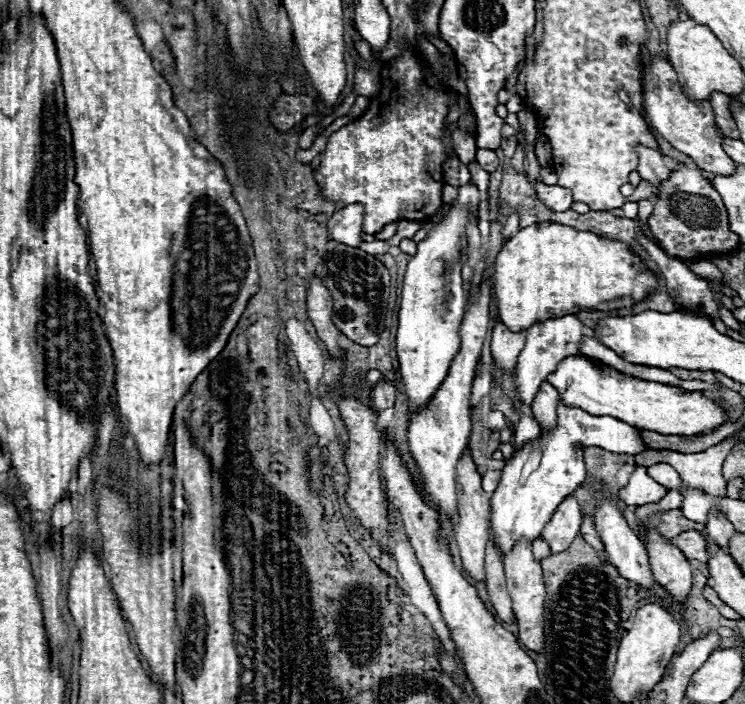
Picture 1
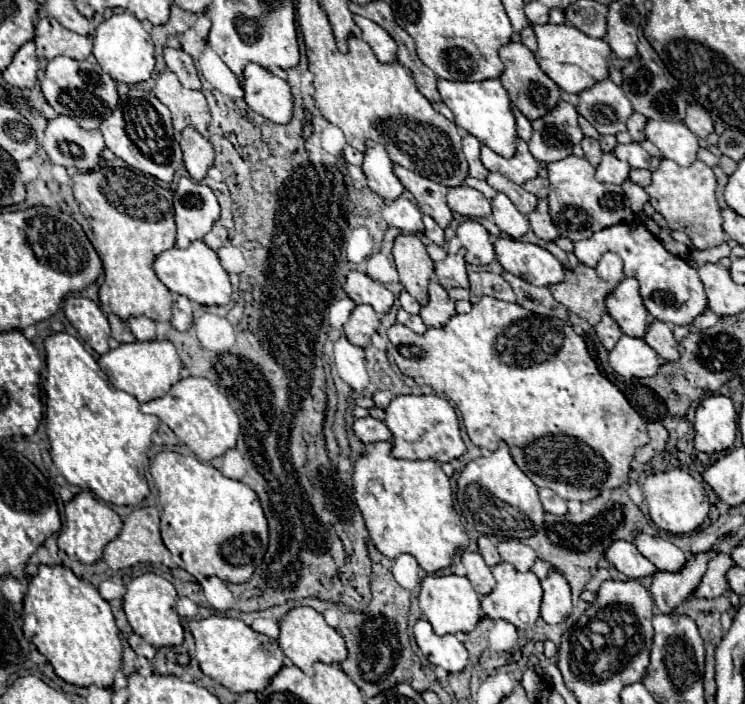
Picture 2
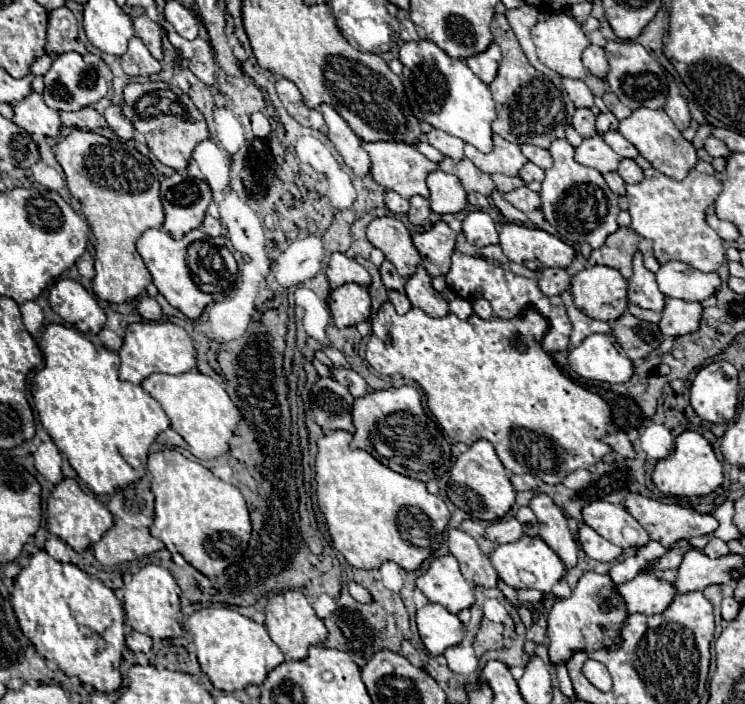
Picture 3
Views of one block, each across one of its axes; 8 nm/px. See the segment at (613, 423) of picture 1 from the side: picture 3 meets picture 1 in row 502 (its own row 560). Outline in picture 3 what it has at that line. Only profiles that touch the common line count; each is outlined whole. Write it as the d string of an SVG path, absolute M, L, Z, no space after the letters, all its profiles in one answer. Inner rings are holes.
M524 536L512 544L498 546L494 550L494 554L490 556L490 560L498 572L498 578L516 590L534 588L534 590L548 594L548 592L552 592L552 586L558 580L562 580L562 576L566 572L562 560L556 556L556 552L552 552L552 548L548 548L548 544L544 544L542 538L530 538L530 536Z

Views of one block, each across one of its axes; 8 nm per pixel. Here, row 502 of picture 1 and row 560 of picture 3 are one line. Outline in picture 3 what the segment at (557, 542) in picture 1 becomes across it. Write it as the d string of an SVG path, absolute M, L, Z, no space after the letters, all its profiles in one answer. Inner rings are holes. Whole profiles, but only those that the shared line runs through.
M544 494L534 496L530 508L538 518L540 538L558 554L566 570L574 568L578 564L578 546L566 526L566 518L560 508L556 508L556 504L552 504L552 498Z

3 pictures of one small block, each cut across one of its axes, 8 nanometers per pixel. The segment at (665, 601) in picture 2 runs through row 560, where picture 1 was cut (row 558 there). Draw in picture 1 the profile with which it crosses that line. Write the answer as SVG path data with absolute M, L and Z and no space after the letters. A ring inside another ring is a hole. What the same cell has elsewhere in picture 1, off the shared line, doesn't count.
M688 530L688 532L682 532L680 536L672 538L670 544L674 544L676 548L682 550L682 554L688 558L688 560L698 560L700 564L706 564L708 562L708 552L706 552L706 540L702 536L702 532L698 530Z

